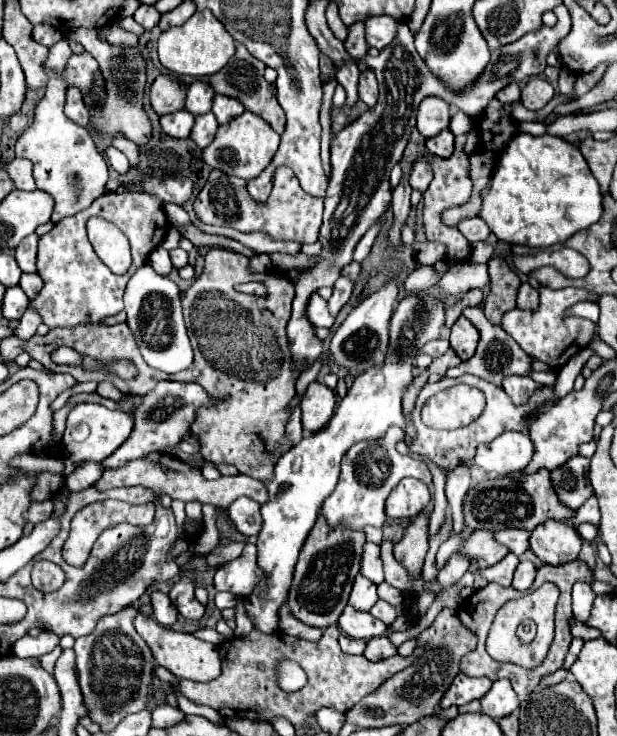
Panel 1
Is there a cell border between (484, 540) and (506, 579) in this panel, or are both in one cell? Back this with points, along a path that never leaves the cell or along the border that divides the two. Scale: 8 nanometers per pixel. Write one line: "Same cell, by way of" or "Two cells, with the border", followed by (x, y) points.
Two cells, with the border (481, 569), (486, 569), (490, 566), (495, 566), (496, 564), (498, 564), (498, 562), (501, 562), (510, 553)

